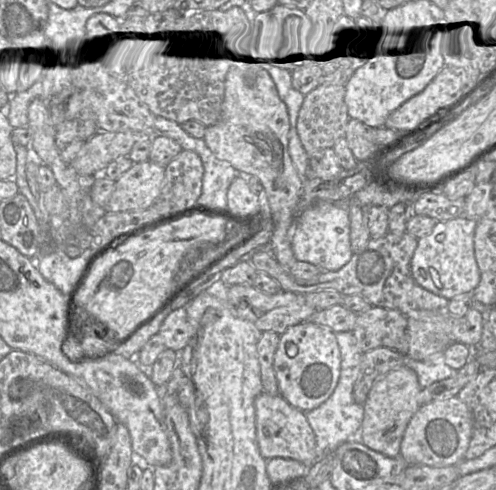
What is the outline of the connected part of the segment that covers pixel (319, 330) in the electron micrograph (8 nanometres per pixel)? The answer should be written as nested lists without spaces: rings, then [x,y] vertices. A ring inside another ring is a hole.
[[[311,320],[288,327],[280,335],[274,354],[273,368],[279,394],[293,407],[310,411],[321,405],[333,393],[340,376],[341,353],[335,332]],[[293,342],[298,348],[294,357],[286,352],[286,344]]]

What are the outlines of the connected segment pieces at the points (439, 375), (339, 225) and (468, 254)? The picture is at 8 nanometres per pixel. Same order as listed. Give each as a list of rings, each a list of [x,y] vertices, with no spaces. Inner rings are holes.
[[[444,351],[434,353],[421,361],[404,356],[403,365],[416,372],[418,382],[422,388],[436,381],[450,378],[458,372],[458,370],[449,367],[445,363]]]
[[[319,201],[301,212],[291,231],[291,246],[297,261],[311,263],[322,271],[336,271],[346,265],[353,255],[347,203]]]
[[[462,216],[437,221],[430,234],[418,239],[412,256],[410,269],[416,283],[448,300],[472,293],[480,282],[480,270],[474,251],[475,229],[476,221]]]

